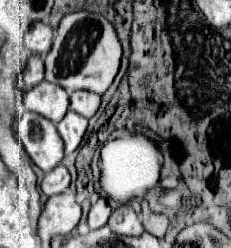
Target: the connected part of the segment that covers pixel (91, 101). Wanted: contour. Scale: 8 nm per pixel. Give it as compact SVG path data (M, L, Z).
M75 91L71 95L71 105L69 107L75 113L79 113L79 115L89 119L89 117L93 117L97 113L99 105L101 105L101 95L93 93L93 91Z

